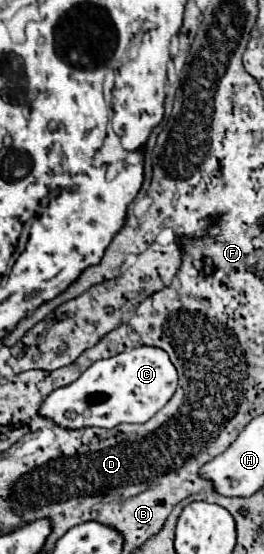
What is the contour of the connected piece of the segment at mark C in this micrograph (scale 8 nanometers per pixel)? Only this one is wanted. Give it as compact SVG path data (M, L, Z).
M138 346L126 352L120 352L112 358L104 358L94 362L76 382L54 390L42 404L40 414L46 418L52 418L62 428L88 428L88 426L100 426L100 428L114 428L122 422L148 422L164 404L172 398L178 386L178 374L174 364L170 362L168 354L162 348L154 346Z

